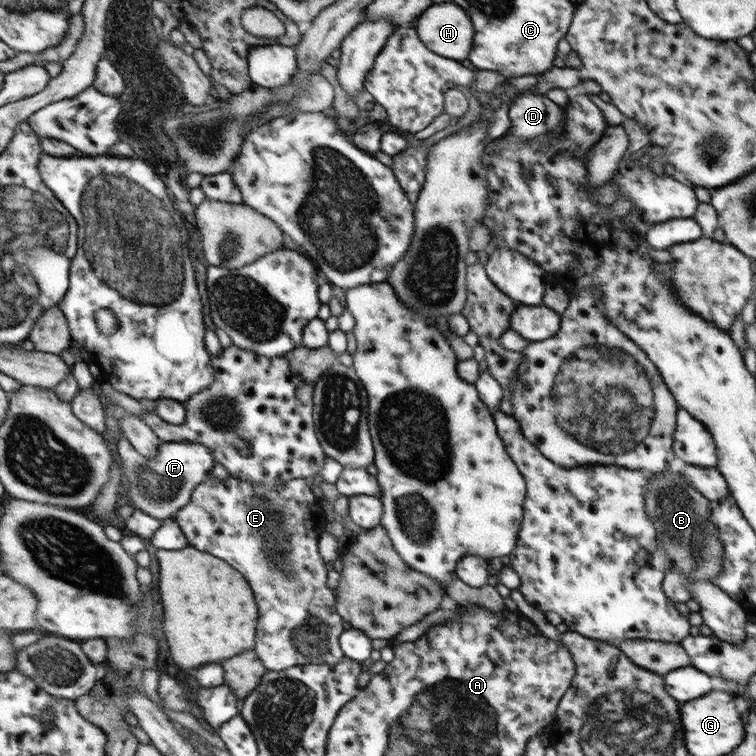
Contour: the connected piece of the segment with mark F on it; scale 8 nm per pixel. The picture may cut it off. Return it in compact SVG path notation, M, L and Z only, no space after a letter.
M123 434L123 440L114 448L117 452L119 468L129 482L129 491L126 496L130 498L128 504L135 509L153 515L160 521L172 519L182 506L185 506L195 487L201 480L205 480L207 472L216 464L211 456L211 450L202 444L182 440L181 442L160 441L158 453L154 457L141 454L128 438Z

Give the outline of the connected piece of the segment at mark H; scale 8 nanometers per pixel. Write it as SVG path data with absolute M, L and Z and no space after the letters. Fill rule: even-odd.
M451 2L431 4L421 12L421 20L415 22L417 24L413 28L419 30L418 38L423 38L423 42L435 50L435 54L443 54L443 58L455 60L467 58L473 26L459 6Z

